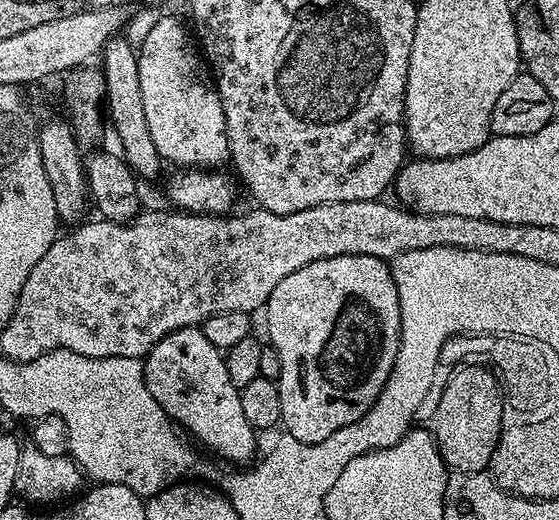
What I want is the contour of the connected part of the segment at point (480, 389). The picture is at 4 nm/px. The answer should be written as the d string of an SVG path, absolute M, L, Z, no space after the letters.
M468 363L456 367L433 410L431 429L440 455L450 471L457 474L484 473L492 463L497 440L502 429L502 394L496 373L483 366Z

